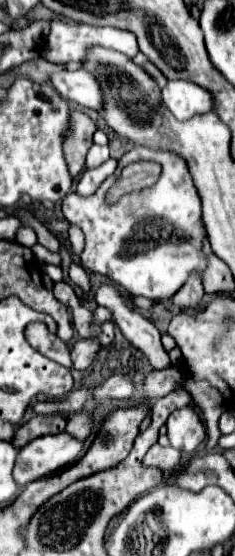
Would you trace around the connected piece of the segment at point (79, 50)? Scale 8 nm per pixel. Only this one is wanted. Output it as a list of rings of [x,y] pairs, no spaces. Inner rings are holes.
[[[53,20],[51,22],[51,30],[47,36],[47,42],[41,50],[41,58],[45,58],[47,62],[53,64],[67,64],[67,62],[83,62],[85,56],[89,54],[91,48],[101,46],[101,48],[109,48],[109,50],[117,50],[129,58],[133,58],[139,48],[137,48],[137,38],[135,34],[115,28],[115,26],[91,26],[91,24],[81,24],[81,22],[73,22],[73,20]]]

